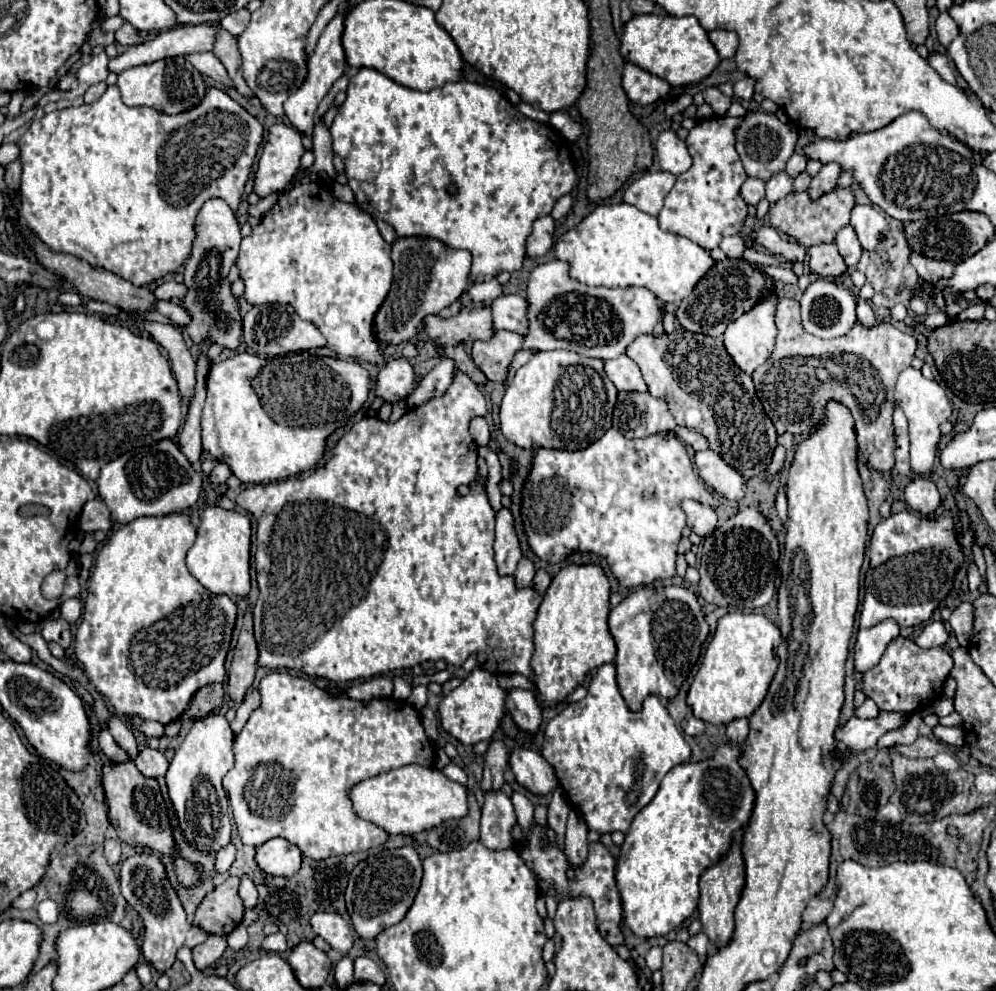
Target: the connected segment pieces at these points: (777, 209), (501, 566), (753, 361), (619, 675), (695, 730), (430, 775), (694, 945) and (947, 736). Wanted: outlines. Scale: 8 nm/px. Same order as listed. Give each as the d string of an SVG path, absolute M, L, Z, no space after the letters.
M836 188L830 194L824 194L822 198L818 198L816 202L810 200L808 192L788 194L786 198L778 200L776 204L772 204L768 214L770 214L770 224L776 230L780 230L780 232L784 232L784 234L788 234L792 238L796 238L802 246L810 248L814 244L832 242L834 236L836 236L836 232L850 222L850 212L852 212L854 204L856 202L854 202L854 196L852 196L850 188L844 188L844 190Z
M508 508L496 512L496 540L494 540L494 558L500 574L512 574L518 560L522 558L522 548L514 530L514 516Z
M772 288L766 296L762 296L762 300L758 300L754 308L750 308L750 312L744 312L738 320L726 326L724 346L728 354L734 358L734 362L740 366L740 370L744 370L746 374L752 374L760 364L764 364L770 358L770 352L774 350L774 340L778 336L778 328L774 324L778 300L780 300L780 292Z
M646 586L630 592L618 606L610 610L610 632L616 640L616 680L618 688L630 710L640 710L642 700L648 694L658 694L664 698L672 698L682 682L686 680L690 668L696 664L700 656L700 646L708 636L708 624L704 620L702 606L696 594L684 586Z
M688 716L684 722L682 722L682 730L690 736L700 736L704 732L704 722L694 718L694 716Z
M408 764L386 774L358 782L350 800L360 818L378 824L388 834L416 834L430 830L446 820L460 820L468 812L466 788L450 778L446 778L438 768L424 768L418 764Z
M702 932L696 934L696 936L692 936L686 944L698 954L698 958L700 958L702 962L706 960L706 954L708 954L708 938L706 938Z
M934 726L932 728L932 734L944 742L944 744L950 744L950 746L964 746L964 732L962 728L946 728L946 726Z

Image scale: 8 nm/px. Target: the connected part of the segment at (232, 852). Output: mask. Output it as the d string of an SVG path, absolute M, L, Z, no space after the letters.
M230 840L226 846L222 846L222 848L218 850L218 858L216 858L216 872L226 872L226 870L232 866L234 856L236 856L236 846L234 846L234 844L232 844L232 840Z

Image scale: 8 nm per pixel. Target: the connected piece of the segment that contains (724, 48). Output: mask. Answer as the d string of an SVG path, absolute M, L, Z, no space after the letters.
M716 28L708 36L722 58L732 58L736 54L736 48L738 48L738 34L736 32Z

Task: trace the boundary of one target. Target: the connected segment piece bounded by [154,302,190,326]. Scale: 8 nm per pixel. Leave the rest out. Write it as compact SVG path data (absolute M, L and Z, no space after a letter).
M156 302L154 310L164 314L166 318L170 318L174 324L184 326L184 324L190 322L190 314L186 310L182 310L178 304L172 304L172 302Z

